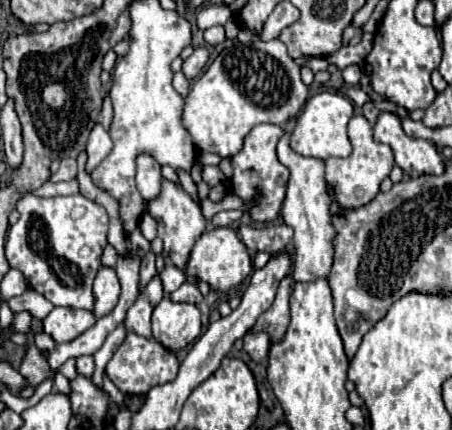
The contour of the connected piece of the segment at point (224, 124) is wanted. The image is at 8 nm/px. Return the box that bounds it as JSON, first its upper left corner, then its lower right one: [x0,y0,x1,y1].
[181,39,309,159]

